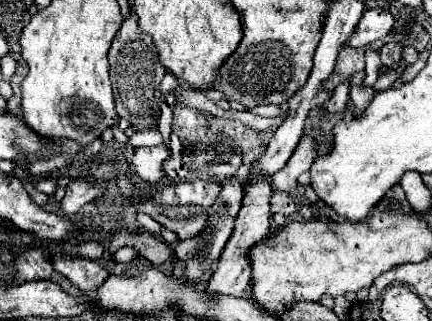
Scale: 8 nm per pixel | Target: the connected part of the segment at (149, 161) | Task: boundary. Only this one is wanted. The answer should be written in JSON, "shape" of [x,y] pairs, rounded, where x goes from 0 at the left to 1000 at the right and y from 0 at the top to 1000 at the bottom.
{"shape":[[[370,449],[356,461],[319,461],[310,474],[306,511],[315,517],[315,536],[338,567],[366,567],[375,555],[375,505],[394,486],[394,467]]]}

